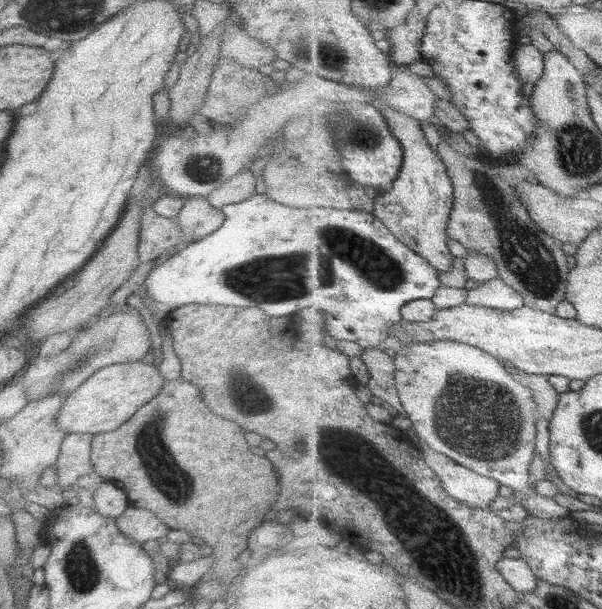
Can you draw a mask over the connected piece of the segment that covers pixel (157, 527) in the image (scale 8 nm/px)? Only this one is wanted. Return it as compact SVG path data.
M132 505L115 518L115 523L128 538L140 544L147 540L163 541L170 529L153 512Z

